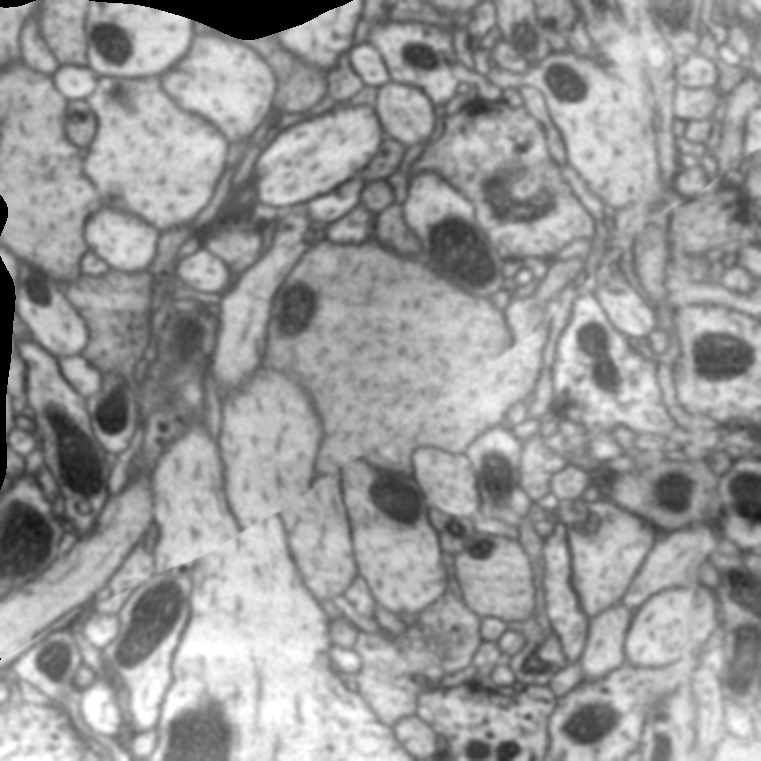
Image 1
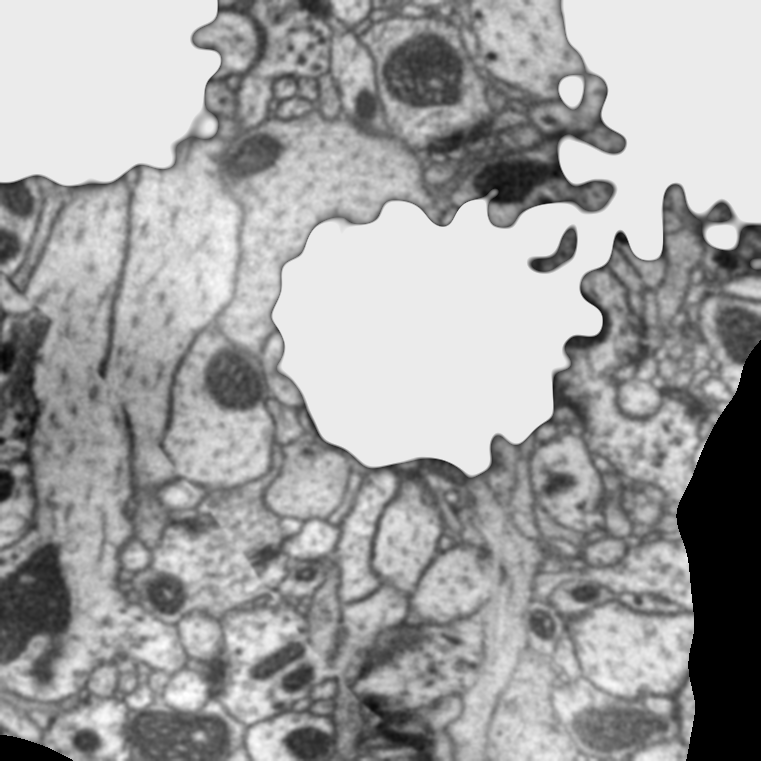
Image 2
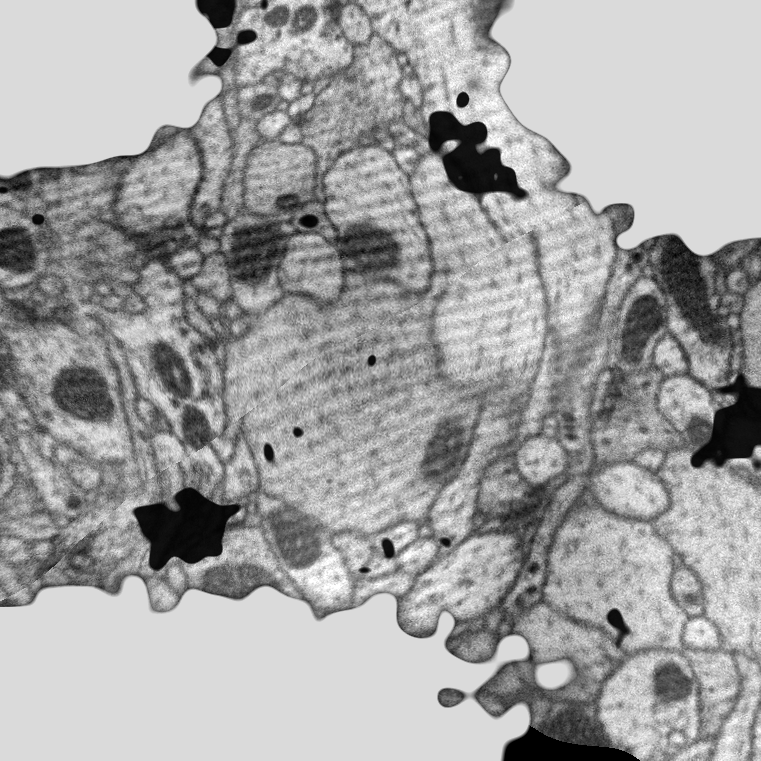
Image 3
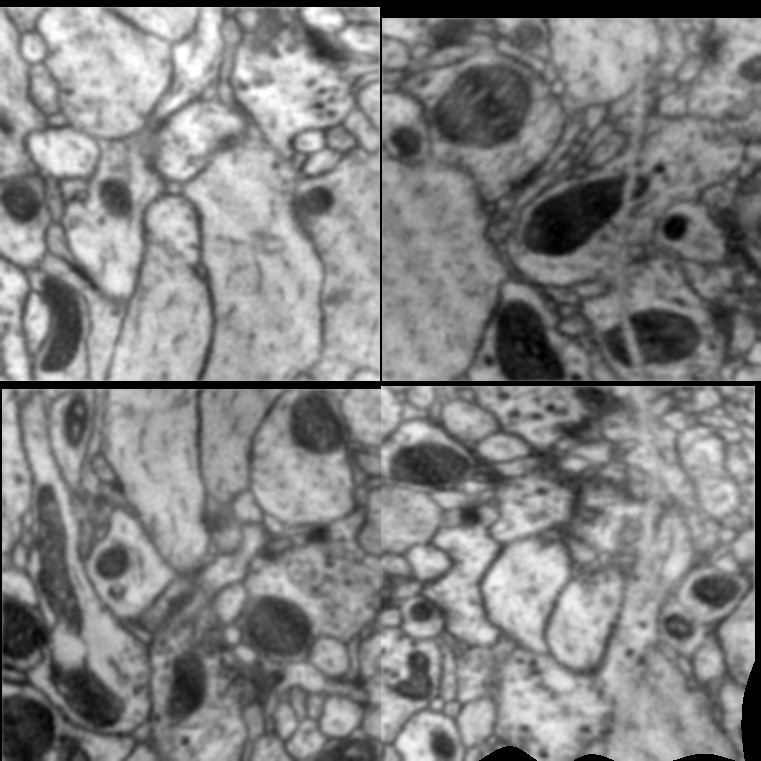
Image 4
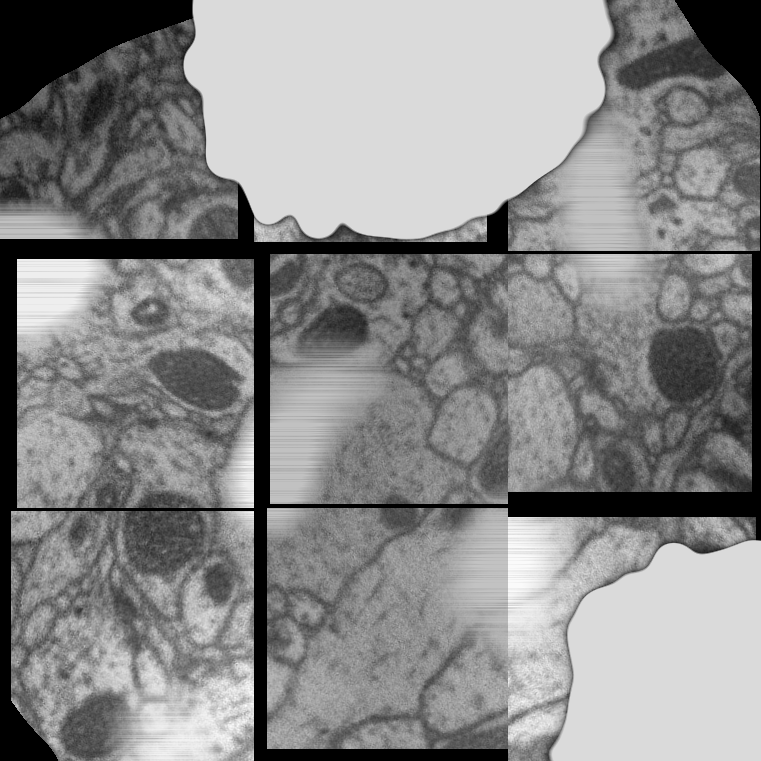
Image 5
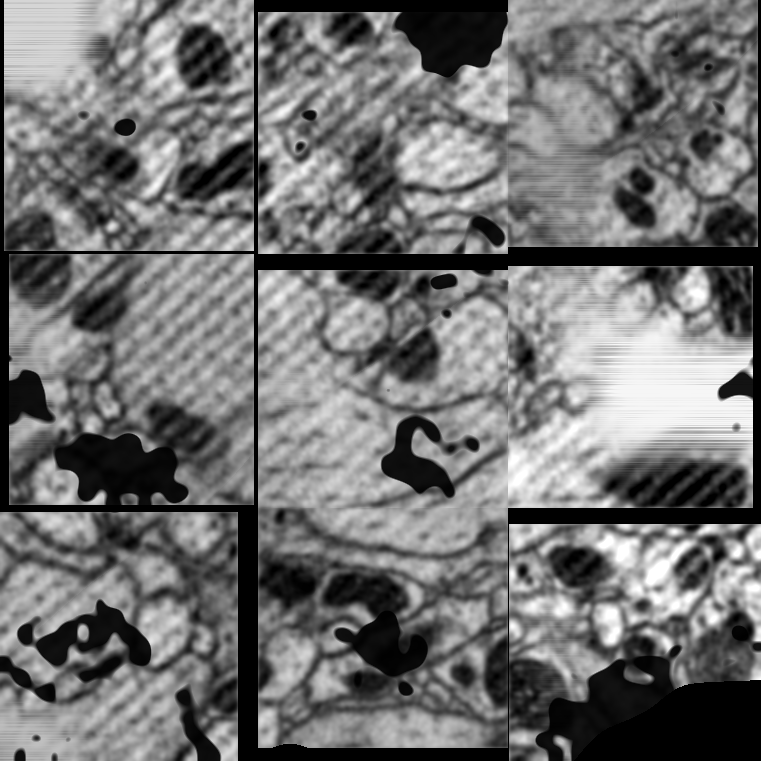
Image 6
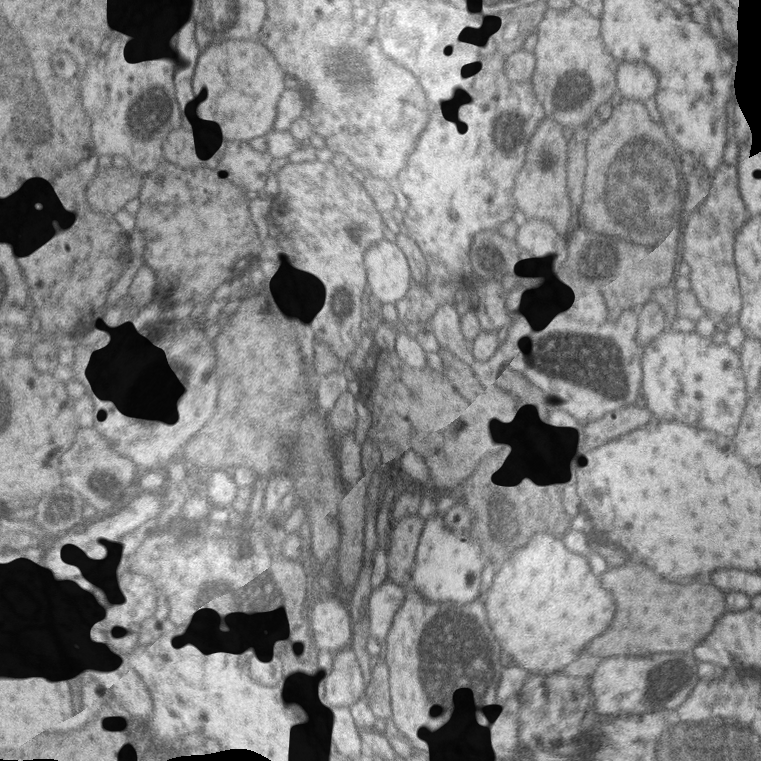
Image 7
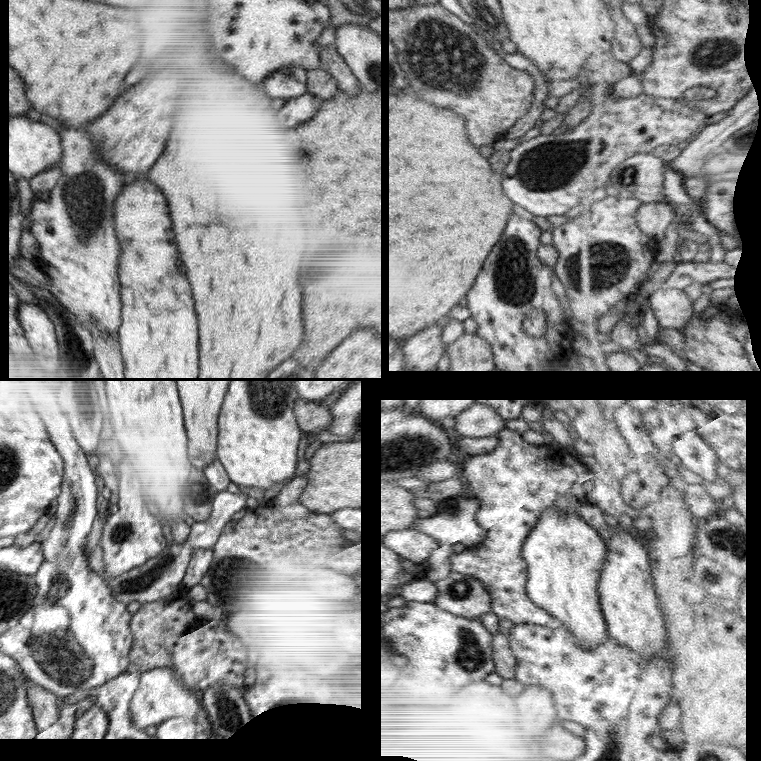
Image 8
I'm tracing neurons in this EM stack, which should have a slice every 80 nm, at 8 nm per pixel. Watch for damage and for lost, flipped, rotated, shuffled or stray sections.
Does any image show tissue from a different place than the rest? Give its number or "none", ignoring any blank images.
7

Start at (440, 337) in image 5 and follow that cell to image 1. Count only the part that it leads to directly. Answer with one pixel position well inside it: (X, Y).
(536, 464)

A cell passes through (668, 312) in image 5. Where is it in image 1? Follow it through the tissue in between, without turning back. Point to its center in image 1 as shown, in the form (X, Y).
(417, 737)

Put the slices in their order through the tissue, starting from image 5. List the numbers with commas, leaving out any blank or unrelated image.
5, 8, 4, 2, 6, 3, 1

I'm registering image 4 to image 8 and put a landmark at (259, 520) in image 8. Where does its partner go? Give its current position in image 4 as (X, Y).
(299, 553)

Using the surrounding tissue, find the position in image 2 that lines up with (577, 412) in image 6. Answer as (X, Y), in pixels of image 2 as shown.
(125, 558)

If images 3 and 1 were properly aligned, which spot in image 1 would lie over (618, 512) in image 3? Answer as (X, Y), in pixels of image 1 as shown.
(131, 206)

